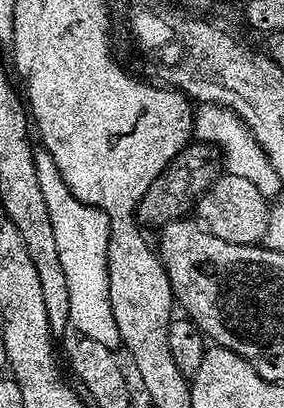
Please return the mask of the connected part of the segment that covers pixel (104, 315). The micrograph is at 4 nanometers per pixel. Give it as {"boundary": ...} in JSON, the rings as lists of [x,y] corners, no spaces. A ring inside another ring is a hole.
{"boundary":[[[45,151],[36,152],[35,166],[41,192],[45,194],[45,207],[49,207],[49,219],[53,222],[53,235],[69,286],[69,325],[76,329],[79,337],[97,339],[105,347],[120,348],[121,342],[117,322],[110,306],[109,271],[106,249],[109,247],[110,221],[103,209],[86,205],[71,193],[70,187],[61,179],[53,155]]]}

